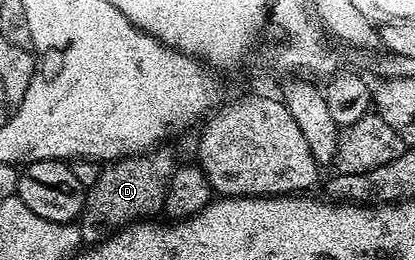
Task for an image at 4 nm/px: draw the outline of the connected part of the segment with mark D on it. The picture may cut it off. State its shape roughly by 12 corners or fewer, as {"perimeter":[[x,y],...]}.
{"perimeter":[[156,147],[102,166],[78,220],[98,243],[163,213],[177,168]]}

